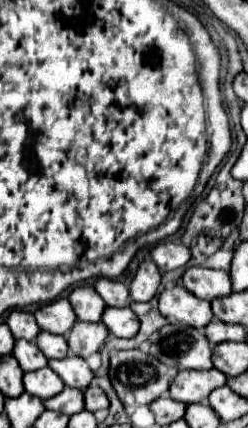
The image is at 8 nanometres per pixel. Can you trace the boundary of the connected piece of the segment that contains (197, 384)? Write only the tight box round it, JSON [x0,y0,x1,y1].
[169,369,227,403]

